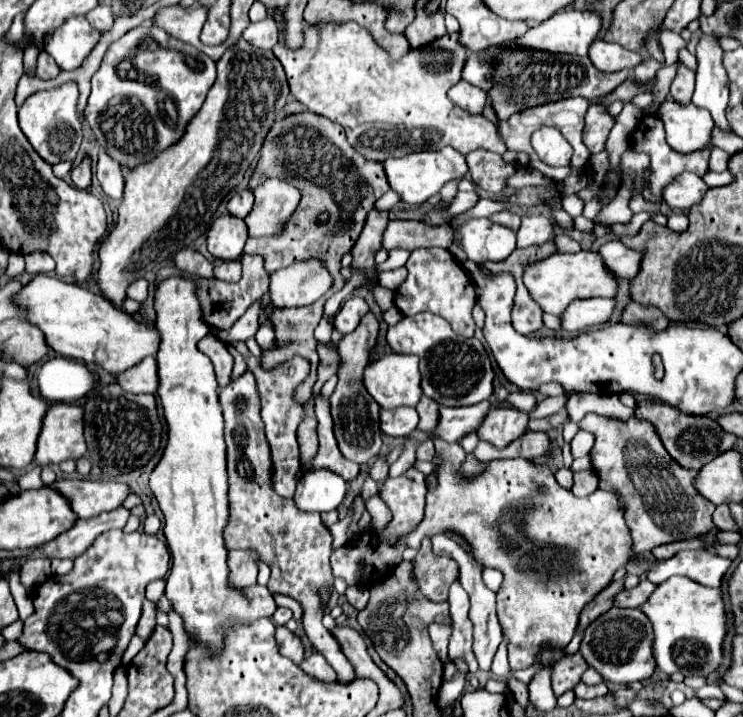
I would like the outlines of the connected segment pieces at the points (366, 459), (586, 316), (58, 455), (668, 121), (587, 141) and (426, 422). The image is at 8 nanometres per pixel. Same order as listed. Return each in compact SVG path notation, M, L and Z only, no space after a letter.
M368 313L360 321L360 327L352 333L346 335L338 343L338 355L340 355L340 367L338 367L338 385L330 397L330 409L332 409L332 419L334 419L334 435L338 439L338 447L342 455L350 461L356 461L360 465L368 465L380 455L382 447L382 431L378 425L378 403L368 395L368 391L362 385L362 371L366 363L370 361L372 347L376 345L378 337L378 317Z
M576 299L560 315L564 331L584 331L588 327L600 325L610 319L614 309L614 299Z
M52 403L42 421L38 449L34 455L36 465L54 465L66 459L80 459L84 453L86 441L80 405Z
M668 97L660 107L660 119L666 127L666 141L674 151L690 153L710 145L714 119L694 103L682 105Z
M590 103L590 109L586 113L586 127L584 127L584 145L592 153L600 153L606 145L608 133L616 119L610 115L606 103Z
M422 395L418 405L416 405L416 411L420 415L420 423L418 427L424 429L424 431L432 431L432 427L436 425L436 415L438 415L438 403L432 401L430 397Z

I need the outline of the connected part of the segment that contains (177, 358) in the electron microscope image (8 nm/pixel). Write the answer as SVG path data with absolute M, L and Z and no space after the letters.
M170 275L168 279L160 281L156 287L154 287L154 311L156 311L156 331L160 333L160 347L158 347L158 353L156 353L156 361L158 361L158 397L160 397L160 403L162 403L162 409L164 409L164 419L168 423L168 443L166 443L166 449L162 453L162 459L158 461L158 465L154 467L154 471L150 473L150 489L164 513L164 535L166 535L166 541L168 541L168 549L172 553L172 569L170 569L170 575L166 579L166 597L172 601L172 609L176 613L180 613L180 617L184 619L184 629L190 637L198 639L198 641L204 641L208 643L210 651L216 653L222 649L222 635L224 629L222 623L224 619L240 619L242 623L244 621L254 621L254 619L260 619L260 617L272 617L274 611L276 611L276 603L274 603L274 597L270 595L268 587L260 587L260 585L252 585L244 591L236 591L234 587L228 585L228 565L226 565L226 557L228 557L228 549L224 545L224 539L222 539L222 529L224 529L224 523L228 519L228 483L226 483L226 445L224 445L224 435L222 435L222 409L220 409L220 401L218 401L218 381L214 377L214 369L212 369L212 363L210 359L198 351L196 343L208 335L210 327L204 323L202 319L202 307L200 307L200 299L198 299L198 289L196 289L196 281L192 279L186 279L184 275Z

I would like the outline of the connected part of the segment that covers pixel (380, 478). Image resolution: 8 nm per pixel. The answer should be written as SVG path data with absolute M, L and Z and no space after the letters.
M380 457L372 467L370 467L370 477L378 483L378 491L382 491L384 479L388 475L388 463L384 463L384 457Z

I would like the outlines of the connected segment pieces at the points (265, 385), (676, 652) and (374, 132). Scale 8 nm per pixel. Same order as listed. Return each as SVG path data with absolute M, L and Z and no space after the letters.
M236 341L232 345L240 351L244 361L248 363L248 369L256 377L256 389L258 389L260 403L262 403L264 431L266 431L266 439L270 443L270 453L272 453L272 489L282 497L292 497L294 489L296 489L296 479L300 475L300 457L298 457L300 453L298 453L298 443L296 443L296 427L304 417L304 409L302 409L302 405L294 403L292 391L298 383L302 383L308 377L310 361L296 355L290 361L284 361L284 363L276 365L274 369L266 371L266 369L262 369L260 361L250 353L250 349L246 347L244 341Z
M670 577L652 591L642 603L640 611L650 619L654 629L652 653L656 667L666 675L682 671L688 675L708 675L720 661L720 647L726 633L726 615L722 603L722 591L704 587L686 577Z
M354 21L348 23L318 23L308 25L304 23L304 43L300 47L288 47L286 45L286 31L280 29L280 39L276 47L272 49L278 61L282 63L286 71L286 79L290 85L290 93L312 113L324 115L332 119L334 123L342 125L350 145L356 151L362 151L366 159L382 161L384 157L392 155L392 143L384 143L384 147L372 147L372 139L420 139L418 133L424 131L424 147L436 147L442 149L446 145L456 147L462 155L468 155L474 149L488 149L496 153L504 153L506 147L496 131L496 127L484 119L482 115L468 115L468 111L456 107L448 99L448 89L456 85L462 79L462 69L468 59L468 49L460 43L460 31L446 33L420 49L408 51L402 59L392 59L368 33L364 27L360 27Z

